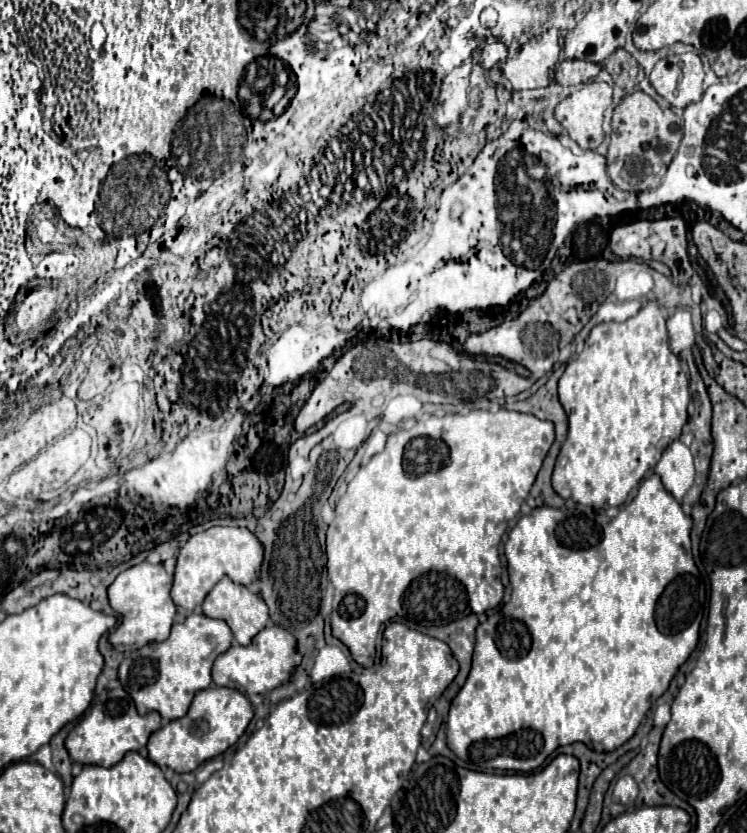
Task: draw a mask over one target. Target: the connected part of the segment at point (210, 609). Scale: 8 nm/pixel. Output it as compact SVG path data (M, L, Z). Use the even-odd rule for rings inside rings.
M220 580L212 590L210 594L206 596L204 604L200 606L202 614L204 616L210 616L210 618L216 618L216 620L224 620L236 642L242 644L242 646L248 646L252 642L252 638L266 626L268 622L268 606L264 604L264 600L258 596L258 594L252 594L246 586L240 586L240 584L234 584L232 580Z

